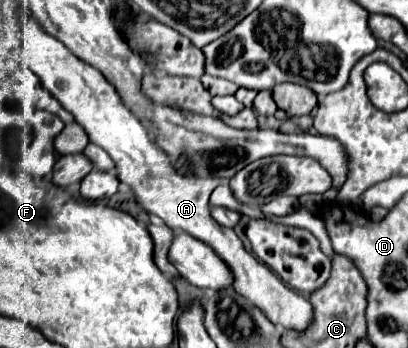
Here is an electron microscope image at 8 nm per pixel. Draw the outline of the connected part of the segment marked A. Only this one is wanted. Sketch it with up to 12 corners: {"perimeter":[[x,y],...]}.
{"perimeter":[[34,16],[20,58],[104,148],[136,202],[206,242],[272,324],[312,304],[210,218],[220,178],[184,178],[114,84]]}

